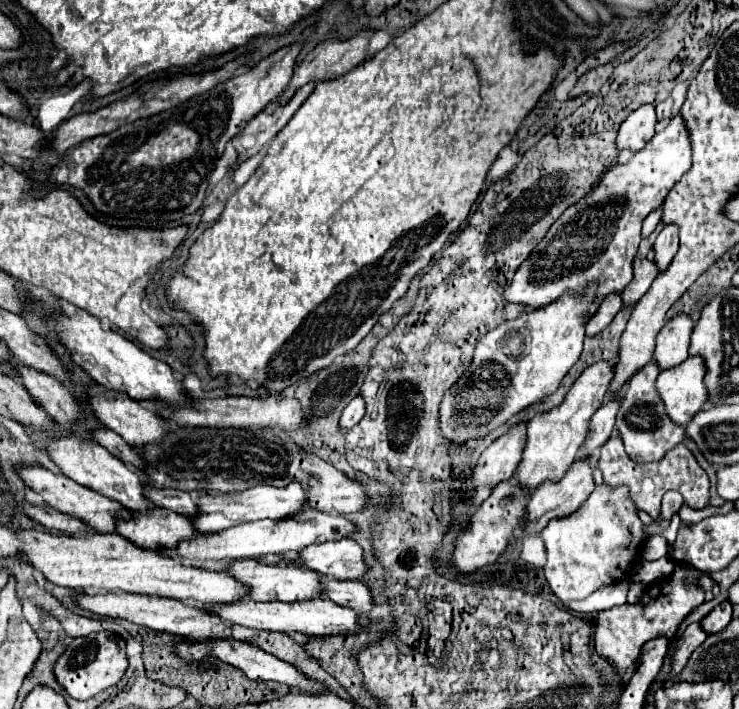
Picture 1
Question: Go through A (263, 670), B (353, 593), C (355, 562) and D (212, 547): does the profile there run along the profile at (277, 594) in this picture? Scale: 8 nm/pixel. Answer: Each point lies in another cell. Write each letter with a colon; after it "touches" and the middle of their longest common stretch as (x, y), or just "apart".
A: apart
B: touches (322, 586)
C: touches (313, 569)
D: touches (247, 557)

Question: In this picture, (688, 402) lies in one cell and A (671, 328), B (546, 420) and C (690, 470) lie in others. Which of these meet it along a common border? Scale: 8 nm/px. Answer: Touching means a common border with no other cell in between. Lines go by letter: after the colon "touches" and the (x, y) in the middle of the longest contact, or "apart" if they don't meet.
A: touches (675, 365)
B: apart
C: apart

